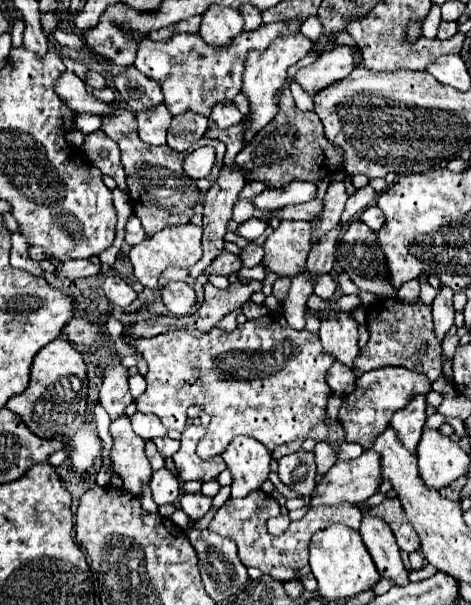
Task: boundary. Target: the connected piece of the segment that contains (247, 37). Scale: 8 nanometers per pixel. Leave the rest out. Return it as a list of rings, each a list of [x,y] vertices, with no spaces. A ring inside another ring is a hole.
[[[285,19],[261,25],[259,29],[251,33],[239,33],[229,45],[225,47],[213,47],[203,41],[201,35],[175,35],[169,41],[155,43],[149,37],[141,37],[135,67],[145,73],[149,79],[157,81],[163,95],[165,105],[171,115],[181,115],[185,111],[199,113],[203,117],[209,117],[213,105],[221,101],[231,101],[241,91],[241,73],[245,65],[245,57],[251,49],[263,51],[267,49],[277,37],[293,35],[301,27],[301,19]]]

